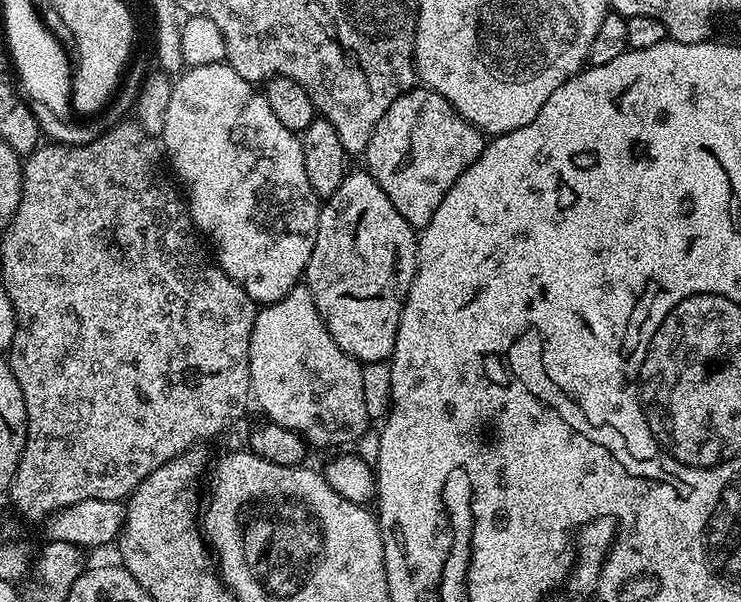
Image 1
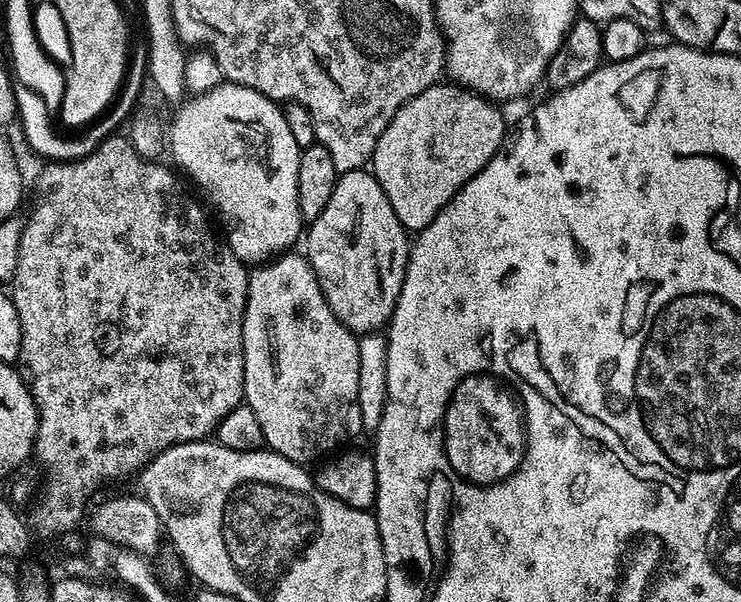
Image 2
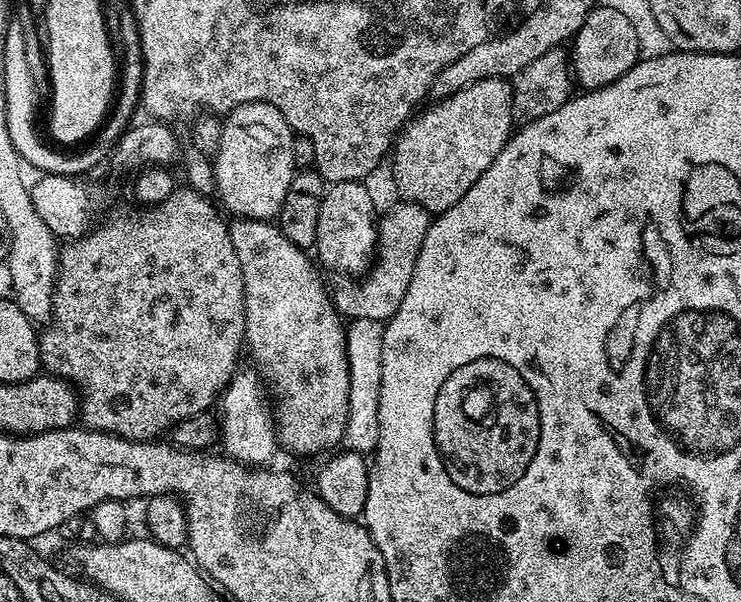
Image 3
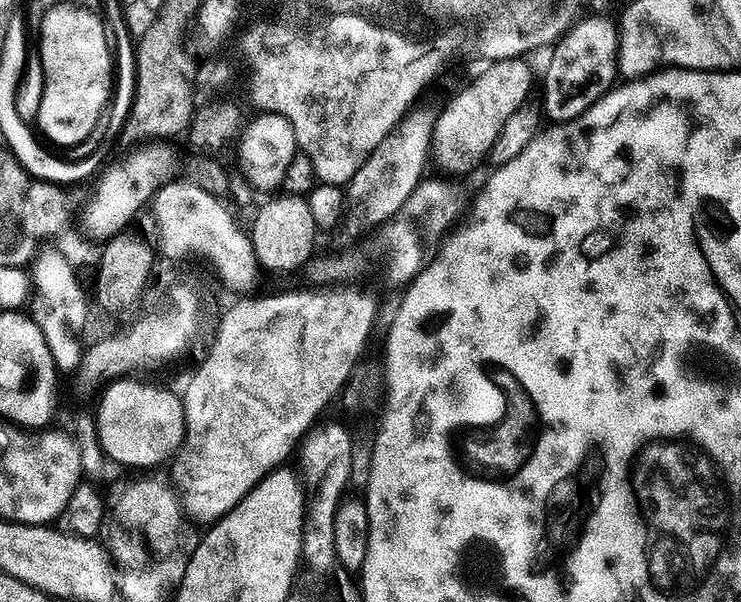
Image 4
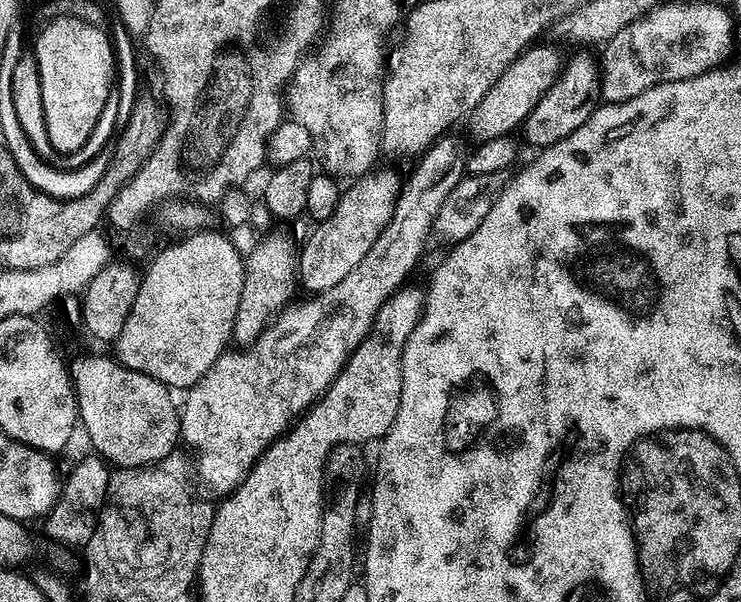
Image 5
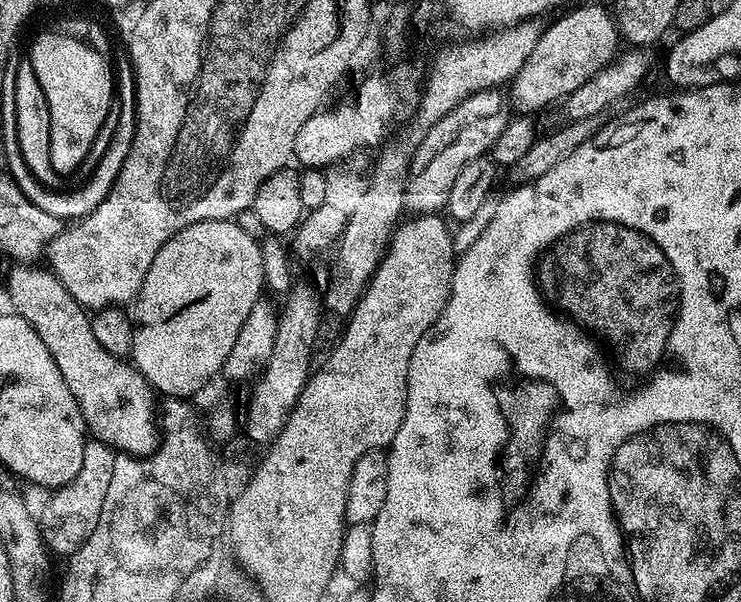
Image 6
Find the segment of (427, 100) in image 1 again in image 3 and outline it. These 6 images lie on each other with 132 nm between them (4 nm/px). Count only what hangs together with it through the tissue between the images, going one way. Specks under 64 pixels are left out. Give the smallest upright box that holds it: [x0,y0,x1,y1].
[390,79,514,214]

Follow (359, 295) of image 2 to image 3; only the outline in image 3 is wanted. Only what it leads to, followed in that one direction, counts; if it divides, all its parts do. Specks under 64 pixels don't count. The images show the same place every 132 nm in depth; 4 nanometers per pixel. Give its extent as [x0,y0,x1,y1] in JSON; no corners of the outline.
[314,181,378,274]

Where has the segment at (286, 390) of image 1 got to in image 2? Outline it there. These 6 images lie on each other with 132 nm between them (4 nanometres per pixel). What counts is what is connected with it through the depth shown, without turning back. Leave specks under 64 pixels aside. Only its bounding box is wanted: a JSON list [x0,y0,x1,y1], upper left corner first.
[242,250,364,466]

